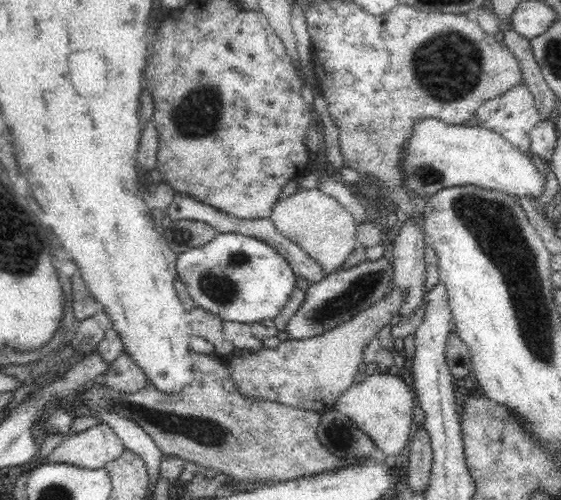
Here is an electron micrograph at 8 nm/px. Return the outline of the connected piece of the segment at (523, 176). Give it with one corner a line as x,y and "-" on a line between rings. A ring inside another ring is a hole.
438,119
416,120
410,128
410,136
406,136
406,142
400,146
400,171
402,171
402,187
406,194
431,197
443,188
479,186
490,190
501,190
511,194
520,201
525,199
536,200
544,192
544,178
534,167
530,157
512,147
506,139
503,139
488,129
472,122
464,125
446,124

